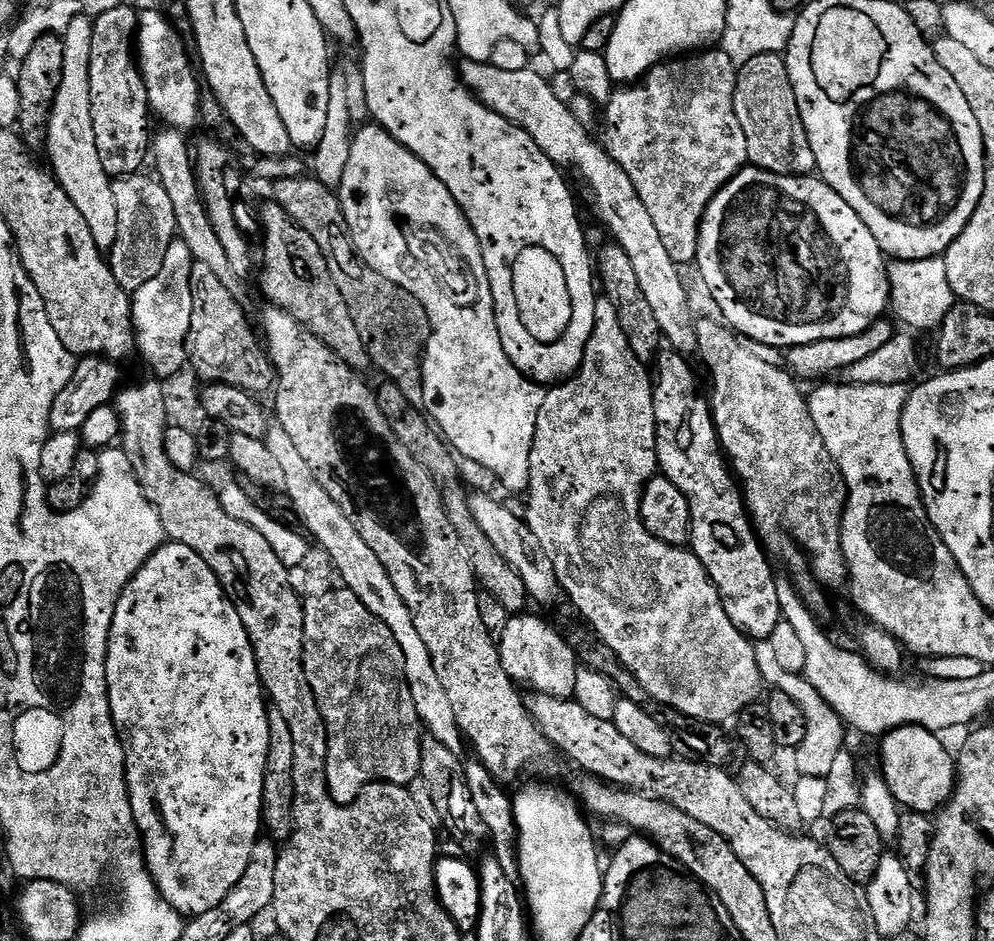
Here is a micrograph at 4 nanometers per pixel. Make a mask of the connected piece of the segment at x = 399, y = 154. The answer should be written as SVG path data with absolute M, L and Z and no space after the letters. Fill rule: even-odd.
M368 122L363 126L357 127L351 141L350 158L346 161L346 174L342 174L342 182L338 189L338 195L340 197L341 210L344 211L346 222L349 223L353 246L355 246L356 252L361 259L374 270L378 270L378 274L382 274L382 278L390 278L390 282L402 286L402 290L410 290L410 294L414 294L414 298L418 298L418 302L422 302L422 306L432 317L434 338L428 341L428 351L425 352L422 361L424 369L423 407L426 409L427 415L438 429L441 437L447 441L457 455L460 455L462 458L464 456L466 459L494 474L504 489L510 492L520 492L520 494L525 493L529 484L530 450L533 448L534 431L537 429L538 414L542 410L542 402L544 401L546 392L541 385L535 384L533 380L528 379L527 376L523 376L517 370L514 362L510 362L510 358L502 346L502 338L498 334L496 307L494 306L492 291L490 290L490 278L486 274L486 266L484 265L478 238L474 234L474 230L470 226L466 214L462 214L458 202L454 202L450 190L446 190L446 186L442 186L442 182L438 182L438 178L432 173L430 166L426 166L426 162L422 162L417 156L410 154L410 150L406 150L406 146L399 144L379 124ZM432 256L448 256L448 268L435 268L436 260Z

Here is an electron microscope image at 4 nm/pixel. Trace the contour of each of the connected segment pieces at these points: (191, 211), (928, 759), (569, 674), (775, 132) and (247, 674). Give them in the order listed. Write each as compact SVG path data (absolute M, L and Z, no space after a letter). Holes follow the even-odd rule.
M165 127L163 131L155 133L150 156L154 164L156 160L155 179L159 180L166 194L170 194L179 239L184 240L186 246L190 246L190 254L195 263L210 266L210 270L218 274L222 285L226 286L230 294L237 298L243 297L244 284L240 281L243 280L241 273L236 272L234 266L230 266L230 258L226 258L226 250L222 250L222 242L218 242L218 234L214 234L214 226L210 226L204 197L200 195L200 185L196 178L194 156L190 151L190 144L188 148L189 137L170 127Z
M906 726L883 737L880 748L880 760L884 763L882 775L894 794L896 803L909 812L922 812L936 814L947 804L956 788L956 762L953 753L948 753L948 748L943 744L941 737L934 732L928 732L918 726Z
M516 614L509 619L504 632L499 633L500 661L517 685L541 692L559 700L571 700L576 694L576 670L578 657L575 647L568 644L547 624L536 616ZM525 684L525 685L524 685Z
M775 52L758 54L758 58L750 58L750 62L739 65L734 90L734 110L742 125L742 134L746 134L749 165L783 176L811 176L816 172L814 150L810 150L810 138L800 117L798 98L794 98L794 86L788 73L788 61L783 55Z
M171 542L161 544L160 549L154 552L151 558L136 571L135 578L130 581L126 586L126 590L121 594L118 606L114 610L114 622L112 623L110 638L108 639L106 682L108 683L110 714L112 715L116 732L120 735L120 742L124 746L124 773L126 774L126 782L128 783L128 797L130 798L130 806L134 810L134 818L136 819L136 825L140 831L140 839L144 846L144 860L148 864L148 873L152 876L152 881L155 882L156 889L160 891L160 897L176 912L179 912L181 916L185 918L202 916L206 914L207 911L214 910L214 908L222 903L226 896L234 890L235 886L239 884L239 880L246 872L246 868L250 862L251 850L253 850L256 840L259 840L262 836L262 817L264 814L262 790L264 789L264 776L268 773L270 726L268 725L269 705L266 703L264 686L260 683L260 675L256 669L256 655L252 649L250 638L246 634L246 626L242 626L242 618L238 618L238 610L234 610L234 606L228 601L228 595L222 590L222 586L218 582L214 570L210 570L210 566L206 566L206 562L202 562L202 558L198 558L198 554L194 554L194 550L190 550L190 546L182 546L181 544L173 544Z

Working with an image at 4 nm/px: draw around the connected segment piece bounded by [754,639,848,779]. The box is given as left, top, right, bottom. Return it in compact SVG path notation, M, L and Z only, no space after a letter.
M768 639L759 640L755 643L755 661L761 681L773 691L789 695L792 702L796 702L802 709L806 719L806 735L802 743L794 750L794 762L797 773L806 777L822 777L827 779L833 767L833 763L839 752L845 747L847 727L839 713L833 710L830 705L821 698L814 686L803 677L802 674L790 674L788 670L779 665L775 659L774 646Z

